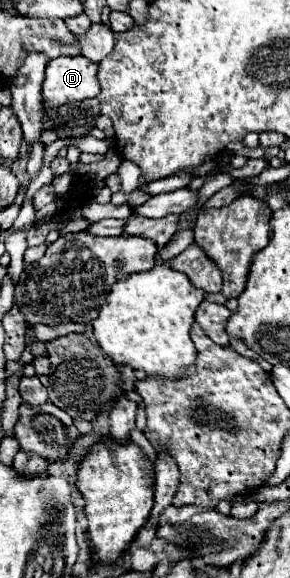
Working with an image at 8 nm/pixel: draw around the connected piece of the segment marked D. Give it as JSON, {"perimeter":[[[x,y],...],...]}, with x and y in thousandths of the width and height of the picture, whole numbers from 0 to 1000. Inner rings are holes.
{"perimeter":[[[207,95],[159,112],[159,137],[145,151],[152,175],[221,182],[234,175],[283,175],[345,161],[338,109],[283,95]]]}

